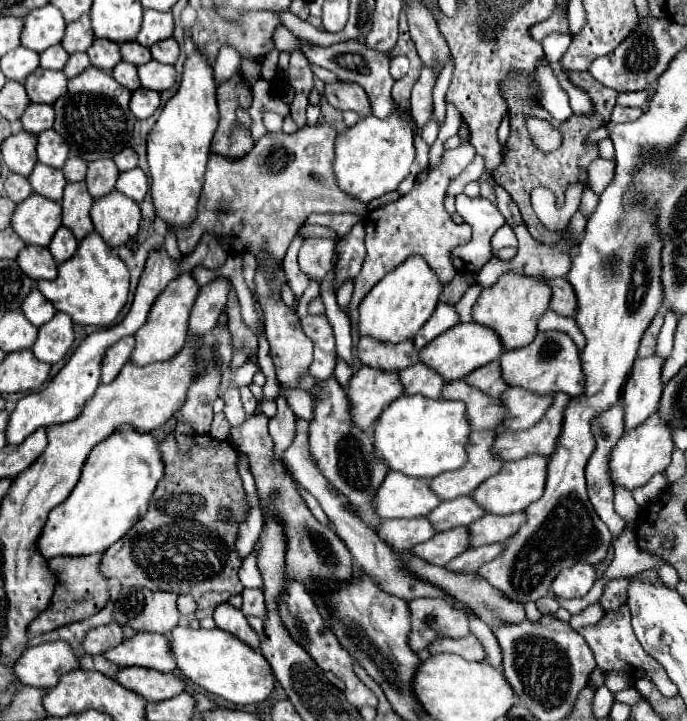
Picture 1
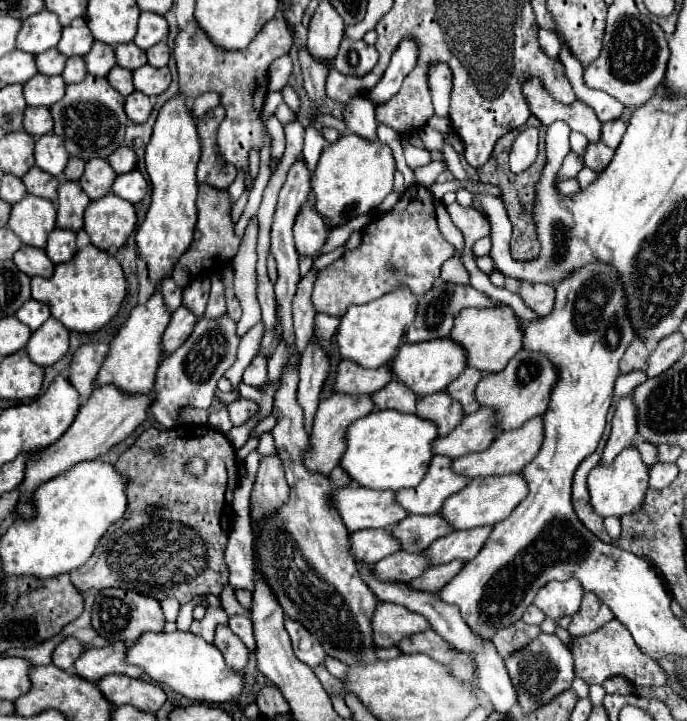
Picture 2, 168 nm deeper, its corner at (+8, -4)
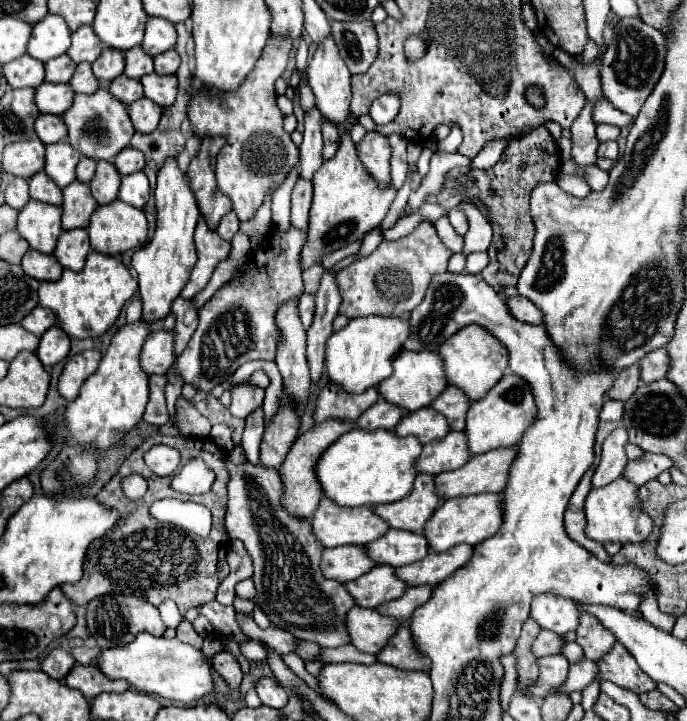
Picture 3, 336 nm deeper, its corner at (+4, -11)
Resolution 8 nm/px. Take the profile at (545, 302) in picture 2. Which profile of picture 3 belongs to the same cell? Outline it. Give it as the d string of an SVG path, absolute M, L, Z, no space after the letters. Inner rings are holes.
M513 296L505 300L511 316L515 316L519 322L525 324L541 324L541 314L537 312L537 308L533 308L533 304L529 304L529 300L525 300L523 296Z

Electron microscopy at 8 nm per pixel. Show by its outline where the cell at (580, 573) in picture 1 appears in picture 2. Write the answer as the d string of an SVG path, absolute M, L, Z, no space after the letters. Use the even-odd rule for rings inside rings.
M577 579L549 581L535 597L535 605L551 619L561 619L563 615L575 615L581 599L583 585Z

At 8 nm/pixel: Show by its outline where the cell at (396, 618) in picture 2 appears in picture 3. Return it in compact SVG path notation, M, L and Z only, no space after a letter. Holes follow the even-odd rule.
M353 606L347 614L347 634L351 644L359 652L369 654L377 654L389 642L389 636L393 636L399 624L399 620L389 620L389 616L381 616L371 608Z

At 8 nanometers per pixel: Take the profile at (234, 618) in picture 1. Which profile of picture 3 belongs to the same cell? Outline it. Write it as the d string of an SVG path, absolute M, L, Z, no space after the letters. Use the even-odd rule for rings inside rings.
M223 650L223 652L215 654L211 662L213 662L215 672L227 682L227 686L231 690L239 690L241 680L243 680L243 672L239 668L239 662L233 658L233 654L227 652L227 650Z

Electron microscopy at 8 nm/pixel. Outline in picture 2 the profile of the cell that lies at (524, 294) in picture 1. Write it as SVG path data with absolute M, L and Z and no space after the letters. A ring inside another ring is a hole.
M501 303L497 307L463 309L455 317L455 325L451 329L451 339L465 347L467 363L471 367L481 369L483 373L497 373L497 371L505 369L509 359L523 347L523 331L517 321L517 315L505 303Z

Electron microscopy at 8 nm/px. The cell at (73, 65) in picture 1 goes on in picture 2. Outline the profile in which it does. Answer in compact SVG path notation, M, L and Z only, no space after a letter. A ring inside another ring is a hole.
M69 57L67 63L65 63L65 69L63 69L61 77L63 77L67 83L77 83L77 81L81 81L85 75L87 75L87 69L85 69L83 59L81 59L81 57Z

